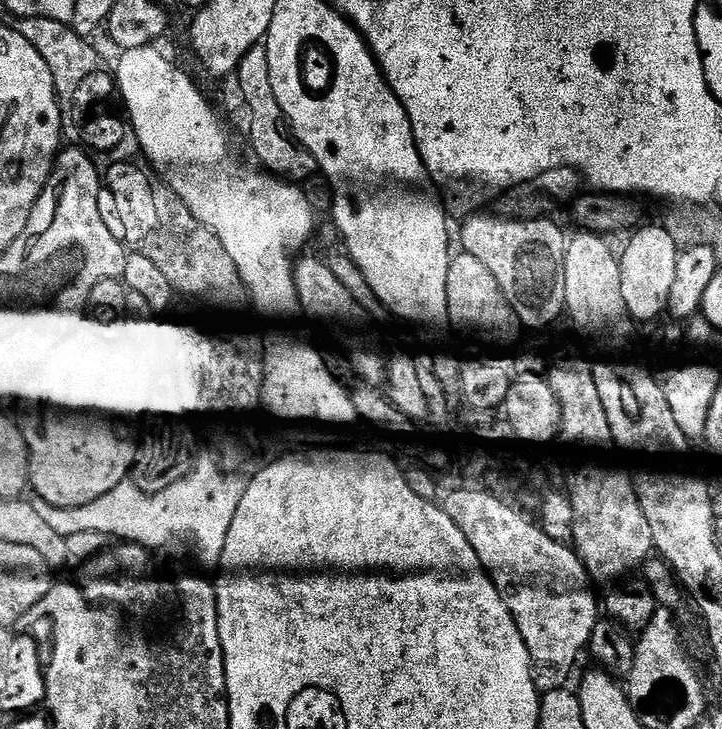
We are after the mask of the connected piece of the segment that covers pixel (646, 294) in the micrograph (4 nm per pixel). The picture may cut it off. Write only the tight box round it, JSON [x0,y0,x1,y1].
[618,224,678,321]

